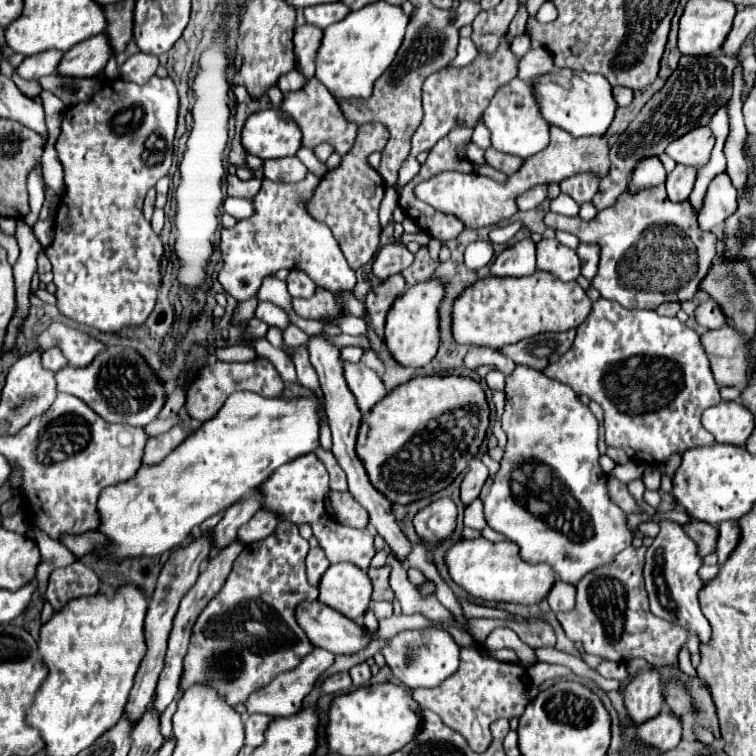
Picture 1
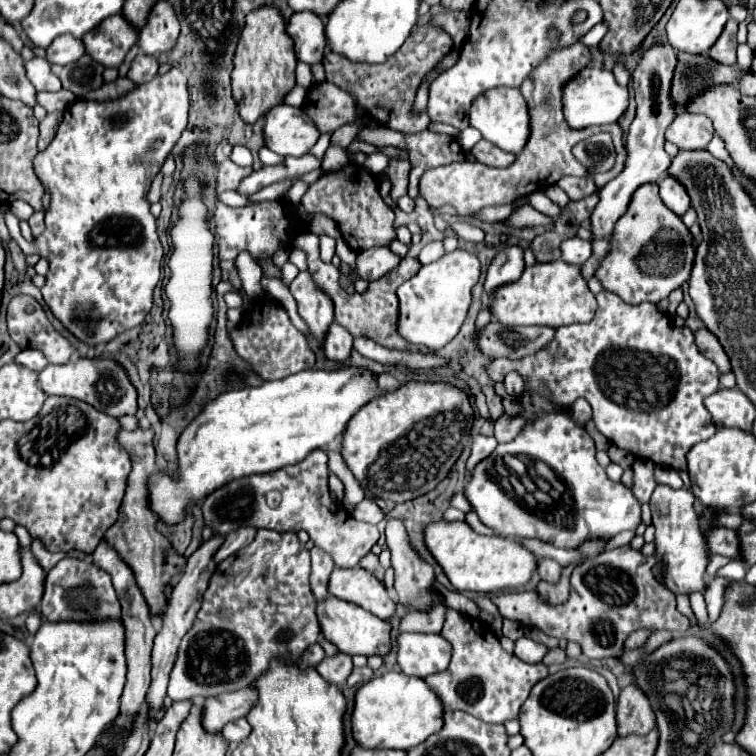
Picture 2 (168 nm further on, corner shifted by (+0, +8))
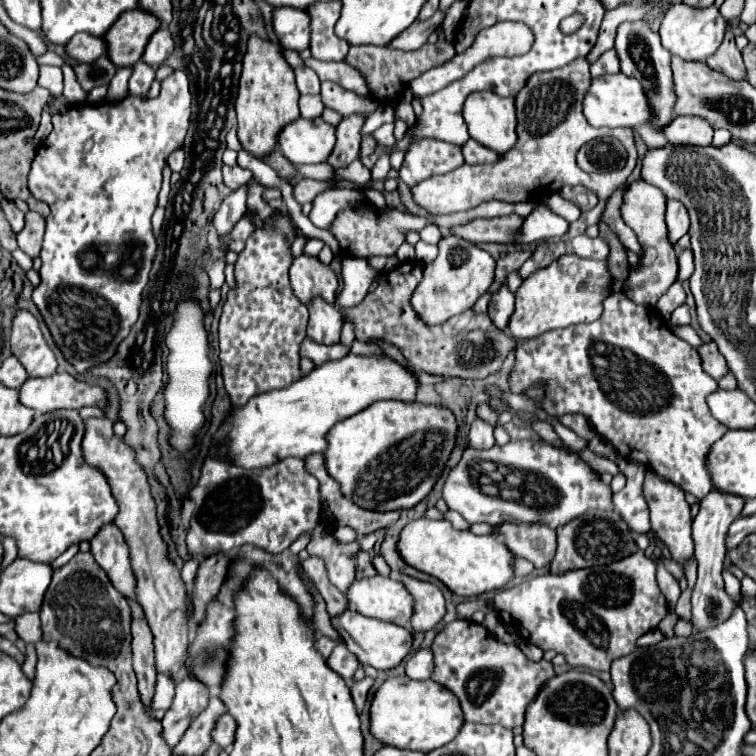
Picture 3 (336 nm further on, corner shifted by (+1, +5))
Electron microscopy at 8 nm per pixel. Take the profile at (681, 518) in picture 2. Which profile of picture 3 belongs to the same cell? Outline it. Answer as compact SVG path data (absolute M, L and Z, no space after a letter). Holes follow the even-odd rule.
M648 470L644 480L644 496L650 506L650 526L658 534L658 538L664 542L664 546L670 550L672 560L676 560L680 566L686 566L688 560L694 556L694 544L692 544L692 514L690 504L684 498L684 492L674 482L662 482L652 470Z

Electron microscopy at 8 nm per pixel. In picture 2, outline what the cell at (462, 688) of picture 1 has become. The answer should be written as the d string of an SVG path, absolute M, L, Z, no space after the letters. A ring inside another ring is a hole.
M449 609L441 635L453 647L451 663L445 671L425 677L425 681L443 699L445 711L461 709L487 723L505 723L509 719L517 719L533 685L547 677L545 663L525 663L517 655L507 653L491 627L471 615Z

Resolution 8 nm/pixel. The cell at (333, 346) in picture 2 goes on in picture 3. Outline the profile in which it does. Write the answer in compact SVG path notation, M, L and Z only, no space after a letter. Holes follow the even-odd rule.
M314 300L308 304L310 322L308 322L308 338L320 344L338 344L342 332L342 316L340 312L326 304L324 300Z

